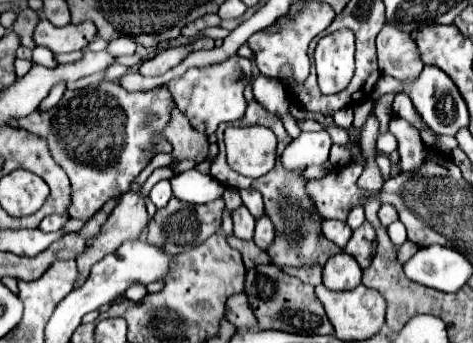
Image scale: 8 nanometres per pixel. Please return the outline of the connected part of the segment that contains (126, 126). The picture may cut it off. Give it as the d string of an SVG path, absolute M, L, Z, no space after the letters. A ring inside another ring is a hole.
M101 81L97 87L65 91L51 113L35 111L21 119L17 127L47 139L53 157L71 179L70 217L89 219L109 199L127 193L135 177L157 153L171 153L171 143L161 135L171 119L171 109L173 97L165 85L145 93L129 93L117 83ZM145 111L157 115L157 123L147 129L141 127Z

